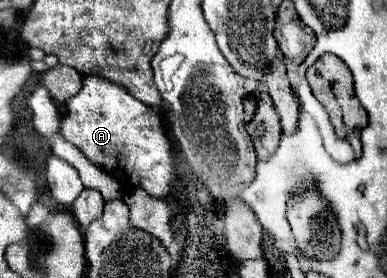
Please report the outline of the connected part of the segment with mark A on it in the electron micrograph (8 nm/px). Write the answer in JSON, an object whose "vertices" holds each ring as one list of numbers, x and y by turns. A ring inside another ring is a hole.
{"vertices":[[85,76,81,90,65,102,59,134,77,146,95,166,115,176,125,192,145,188,165,200,175,182,175,152,161,126,159,114,141,104,127,88,99,76]]}

